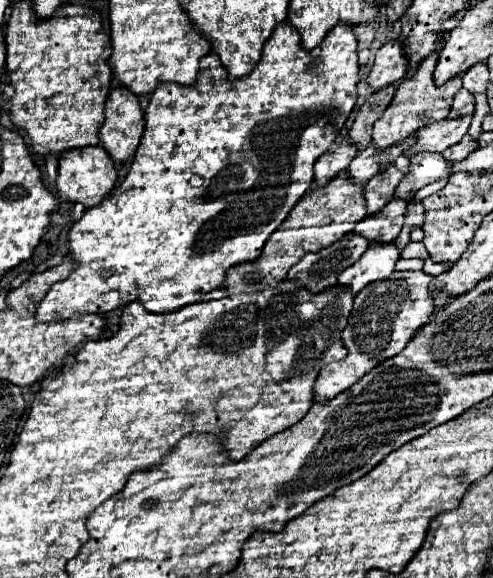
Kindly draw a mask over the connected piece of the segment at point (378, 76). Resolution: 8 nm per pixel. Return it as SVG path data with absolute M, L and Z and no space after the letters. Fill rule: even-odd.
M388 41L378 53L376 53L376 61L374 67L368 75L368 85L378 91L386 85L392 85L400 79L404 79L408 71L408 59L402 51L400 41Z

